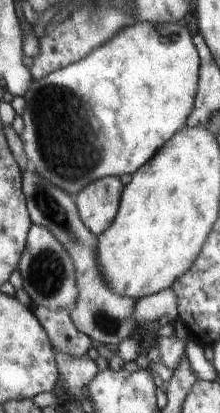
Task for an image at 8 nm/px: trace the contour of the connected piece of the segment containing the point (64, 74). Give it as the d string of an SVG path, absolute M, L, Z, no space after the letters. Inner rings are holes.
M139 21L130 23L120 32L116 32L108 41L90 50L86 57L83 57L80 61L54 70L43 78L33 79L31 86L24 95L26 105L23 115L21 115L23 117L23 130L20 137L23 141L24 151L28 156L28 167L36 170L40 175L43 175L44 179L73 197L77 197L89 184L100 180L104 175L110 177L110 175L118 175L118 173L133 174L137 172L138 168L148 163L178 131L186 127L188 116L192 113L194 107L199 84L200 64L201 59L194 45L193 36L186 26L179 25L178 22L151 24L147 21Z

